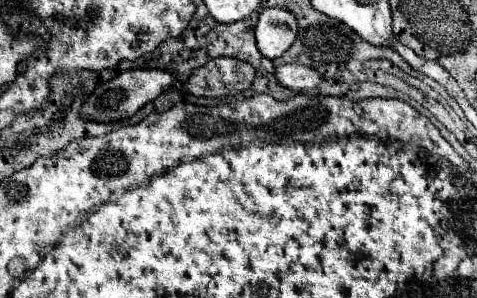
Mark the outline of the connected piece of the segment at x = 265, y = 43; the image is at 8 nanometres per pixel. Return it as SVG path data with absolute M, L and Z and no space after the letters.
M263 9L255 25L257 49L267 59L281 57L297 35L297 21L287 9Z

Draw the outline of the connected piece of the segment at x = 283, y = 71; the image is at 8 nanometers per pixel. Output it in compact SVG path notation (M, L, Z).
M289 63L289 65L281 65L275 69L275 77L277 81L293 91L307 91L313 89L321 83L321 75L315 69L297 65L297 63Z

